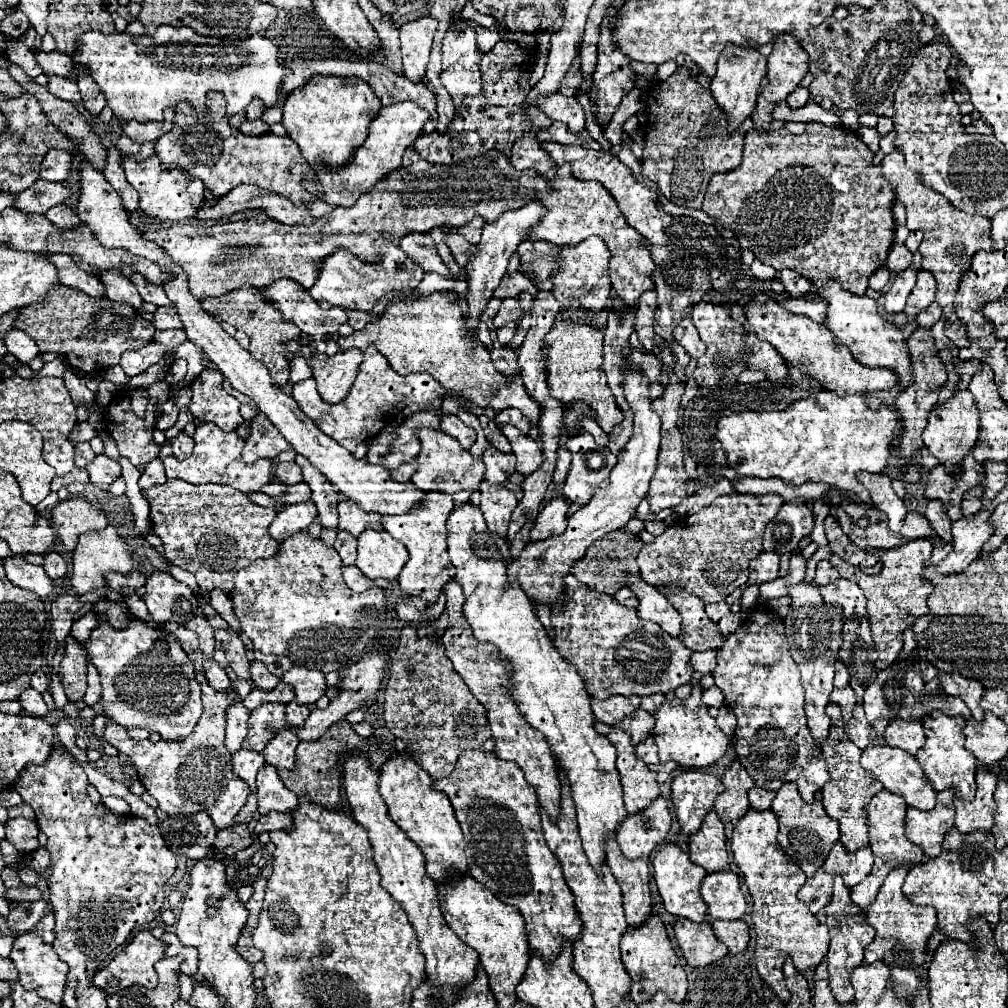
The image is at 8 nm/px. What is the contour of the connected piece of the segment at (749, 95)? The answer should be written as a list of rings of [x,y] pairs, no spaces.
[[[729,42],[721,52],[717,62],[717,74],[711,80],[711,94],[717,100],[717,104],[727,112],[731,130],[737,130],[743,124],[743,120],[753,112],[757,104],[759,86],[765,76],[767,76],[767,58],[759,50],[741,48]]]

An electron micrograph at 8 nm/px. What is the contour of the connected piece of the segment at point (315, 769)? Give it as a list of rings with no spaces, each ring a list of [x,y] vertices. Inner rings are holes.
[[[339,720],[335,722],[327,734],[323,738],[319,738],[319,742],[301,742],[297,746],[297,766],[295,770],[279,770],[279,776],[283,780],[283,784],[297,794],[299,798],[307,798],[313,804],[319,804],[323,808],[329,810],[341,810],[341,780],[343,780],[343,762],[345,758],[353,756],[353,754],[363,754],[367,752],[373,744],[381,744],[379,736],[369,736],[369,738],[361,738],[359,734],[355,734],[355,730],[351,728],[349,722]]]

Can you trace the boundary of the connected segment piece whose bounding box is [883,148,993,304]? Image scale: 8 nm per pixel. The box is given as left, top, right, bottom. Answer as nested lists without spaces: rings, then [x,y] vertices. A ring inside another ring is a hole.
[[[895,148],[891,154],[883,158],[883,174],[887,174],[887,180],[895,188],[897,200],[905,204],[907,208],[907,228],[909,230],[921,230],[923,242],[919,246],[919,252],[923,256],[923,270],[929,270],[935,276],[937,282],[937,302],[941,304],[941,292],[955,292],[959,284],[959,276],[967,270],[967,264],[971,264],[971,256],[977,250],[993,250],[993,244],[989,240],[989,218],[981,214],[967,214],[955,208],[945,196],[935,192],[933,188],[925,188],[921,182],[919,172],[911,172],[905,166],[905,156],[899,148]]]

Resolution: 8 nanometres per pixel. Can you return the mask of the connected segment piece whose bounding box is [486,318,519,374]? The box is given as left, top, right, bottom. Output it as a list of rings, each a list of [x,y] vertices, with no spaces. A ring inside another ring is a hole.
[[[490,318],[486,322],[490,329],[490,335],[493,340],[493,350],[491,350],[491,356],[493,356],[493,362],[495,362],[495,368],[503,374],[515,374],[519,372],[519,366],[517,366],[517,360],[515,360],[515,350],[513,348],[503,348],[499,344],[494,330],[493,318]]]

